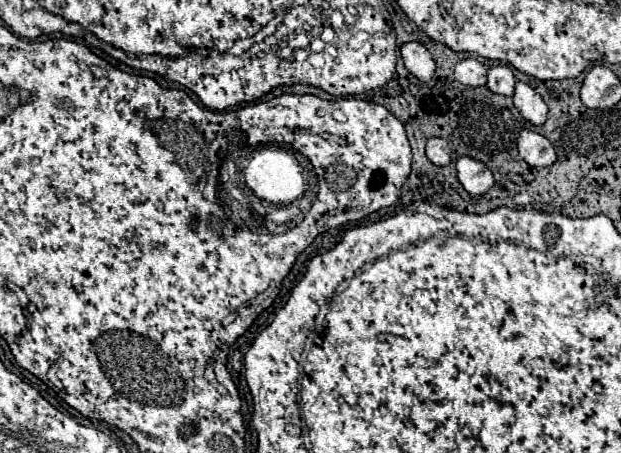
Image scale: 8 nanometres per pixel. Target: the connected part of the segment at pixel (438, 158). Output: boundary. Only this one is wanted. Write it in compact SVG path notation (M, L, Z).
M431 137L427 141L427 157L435 165L449 165L449 161L451 161L449 143L445 139L441 139L441 137Z

